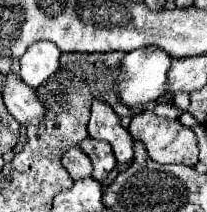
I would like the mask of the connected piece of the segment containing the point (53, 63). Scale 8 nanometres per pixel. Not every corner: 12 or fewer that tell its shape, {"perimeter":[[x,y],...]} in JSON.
{"perimeter":[[35,42],[21,56],[21,80],[41,86],[59,70],[61,50]]}

